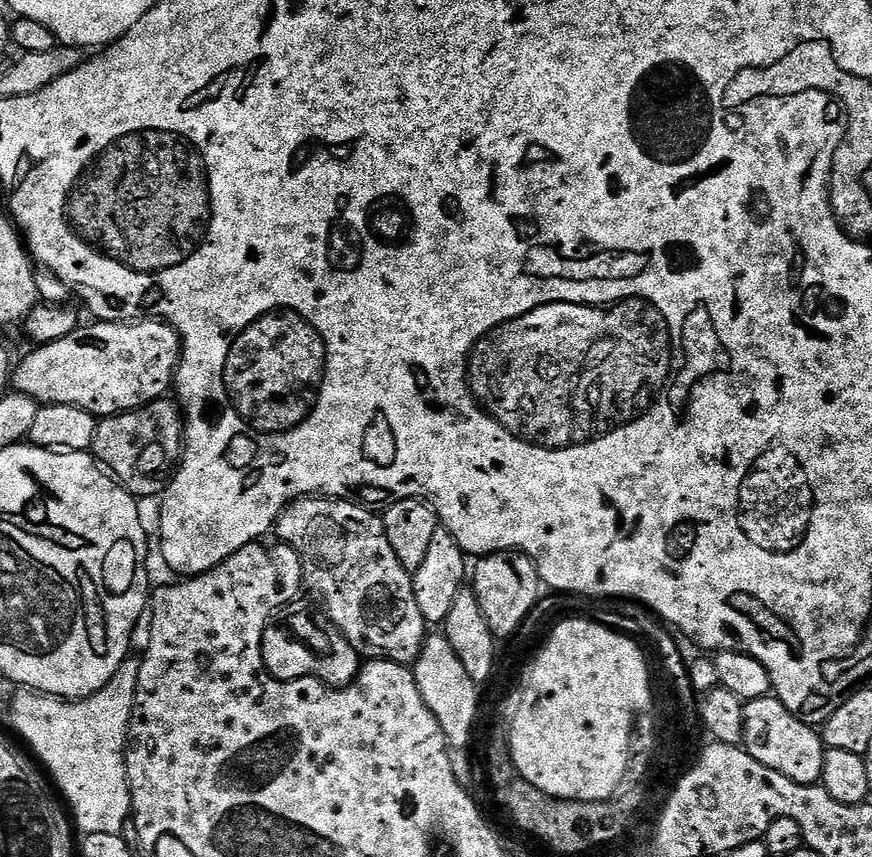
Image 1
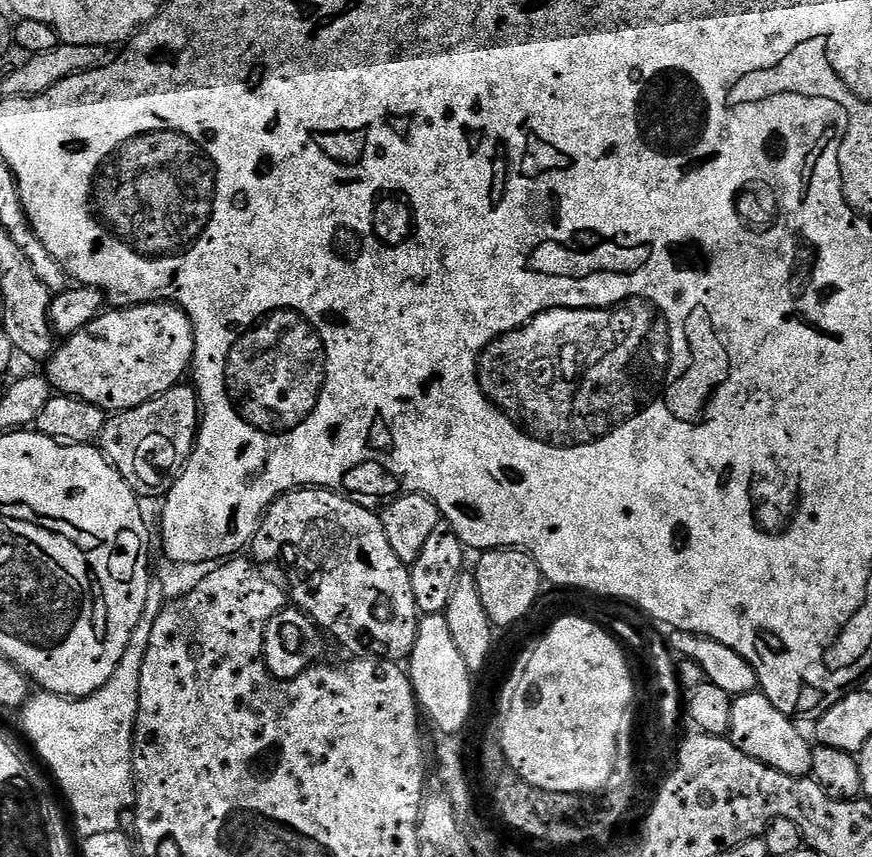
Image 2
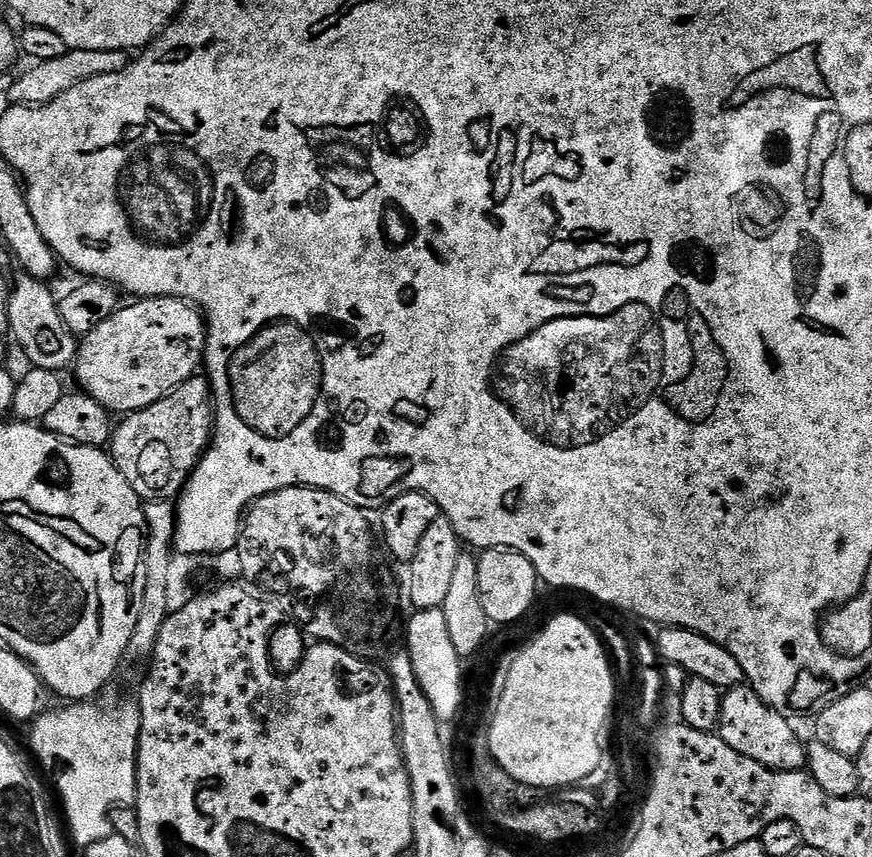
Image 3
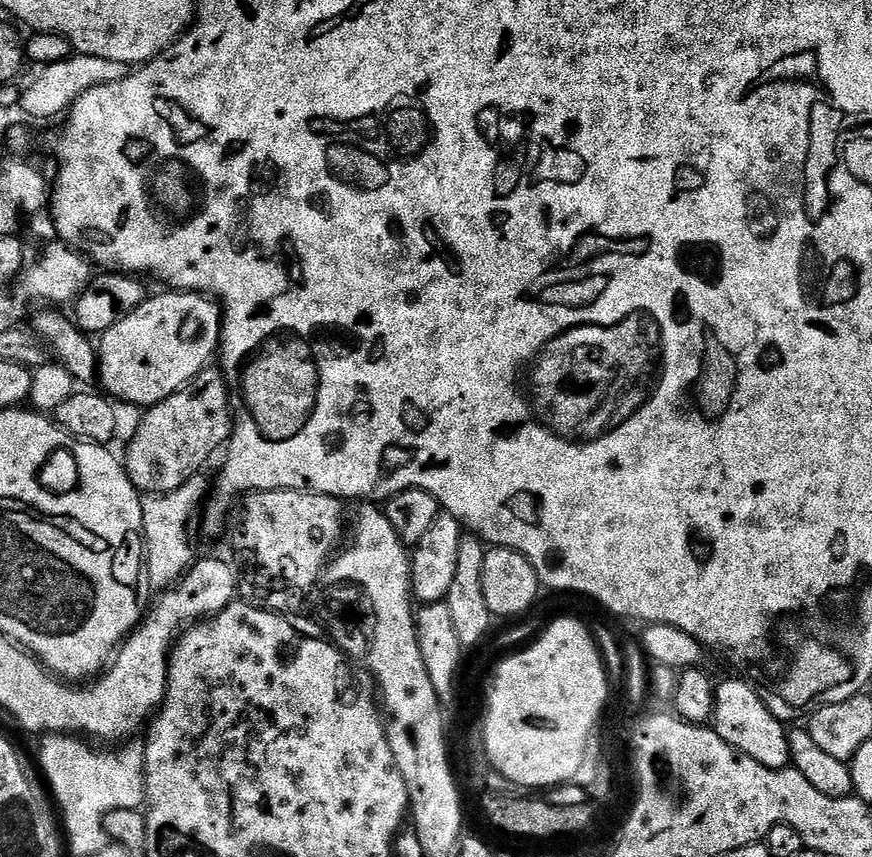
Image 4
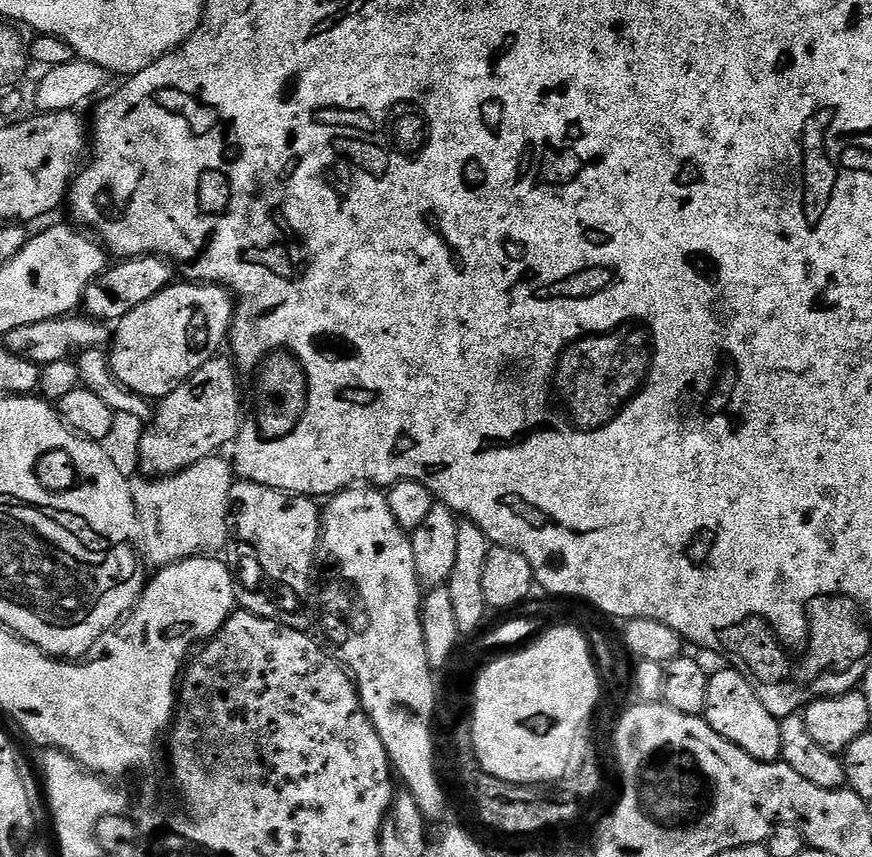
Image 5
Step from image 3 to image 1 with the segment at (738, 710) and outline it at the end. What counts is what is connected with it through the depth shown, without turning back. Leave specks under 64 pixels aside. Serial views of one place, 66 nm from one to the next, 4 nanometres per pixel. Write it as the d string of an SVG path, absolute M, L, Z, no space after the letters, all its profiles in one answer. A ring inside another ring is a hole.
M775 695L745 703L742 744L755 760L762 762L762 766L770 766L770 770L778 770L778 774L786 774L786 778L799 784L820 784L826 751L821 733L805 720L790 714Z

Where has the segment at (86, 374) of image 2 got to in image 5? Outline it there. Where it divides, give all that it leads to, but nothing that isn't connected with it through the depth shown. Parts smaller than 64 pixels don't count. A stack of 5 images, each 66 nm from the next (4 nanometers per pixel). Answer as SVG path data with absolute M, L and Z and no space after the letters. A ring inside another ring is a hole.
M169 284L154 294L150 302L134 306L134 310L130 310L130 314L115 325L110 340L110 363L114 378L118 378L121 386L149 402L163 400L178 385L187 382L194 370L213 359L223 344L225 347L232 330L233 311L232 293L219 284Z

